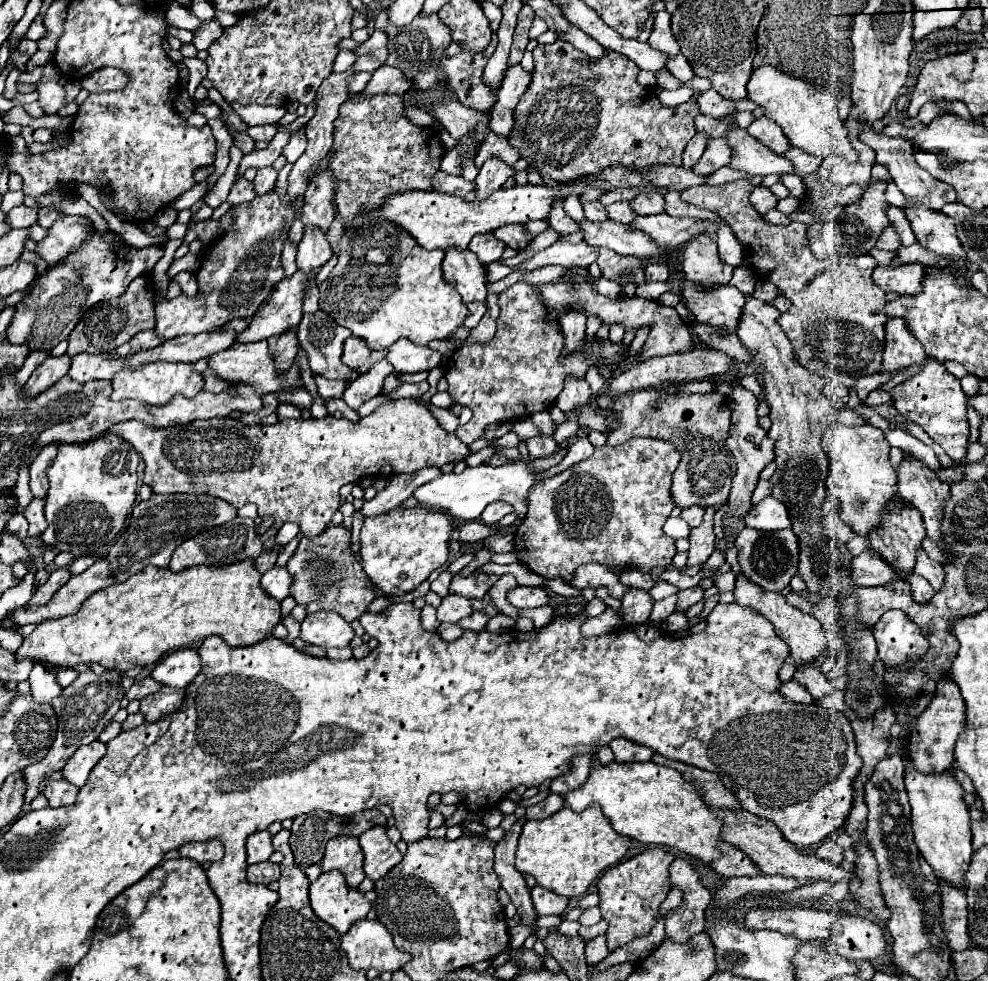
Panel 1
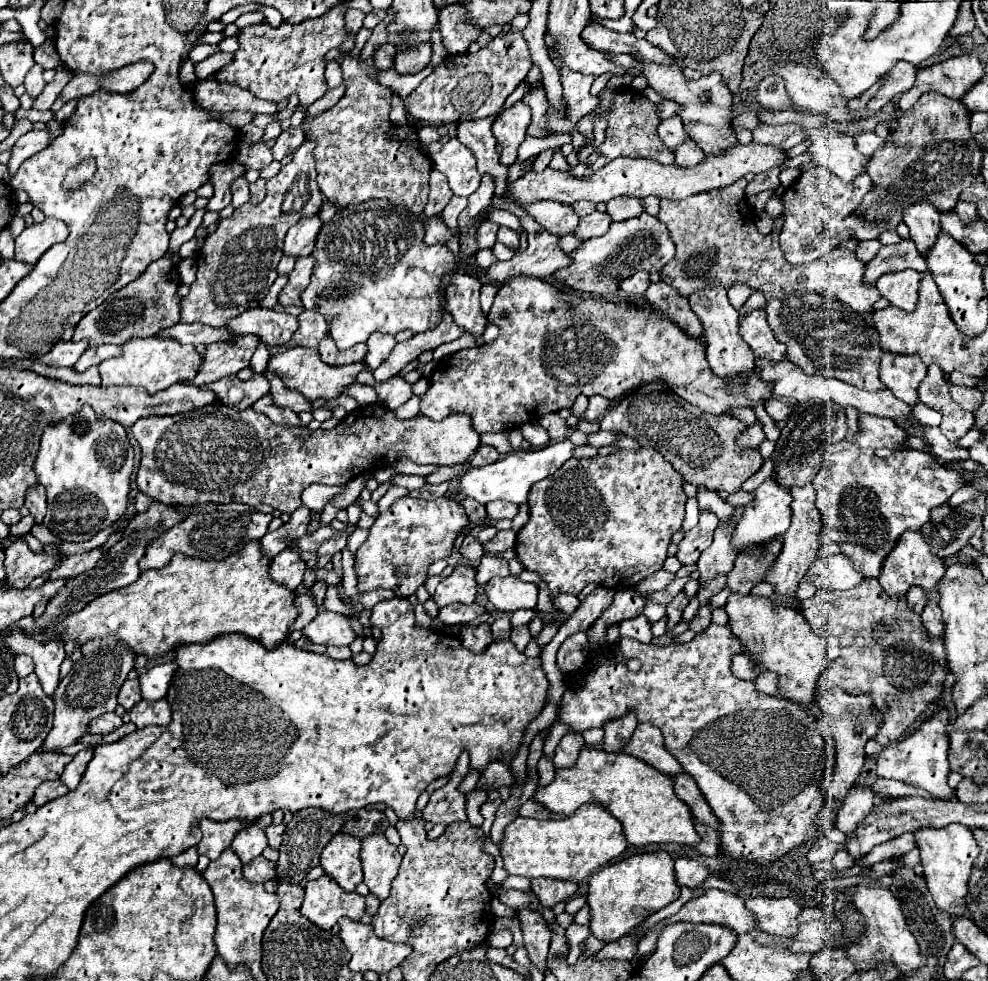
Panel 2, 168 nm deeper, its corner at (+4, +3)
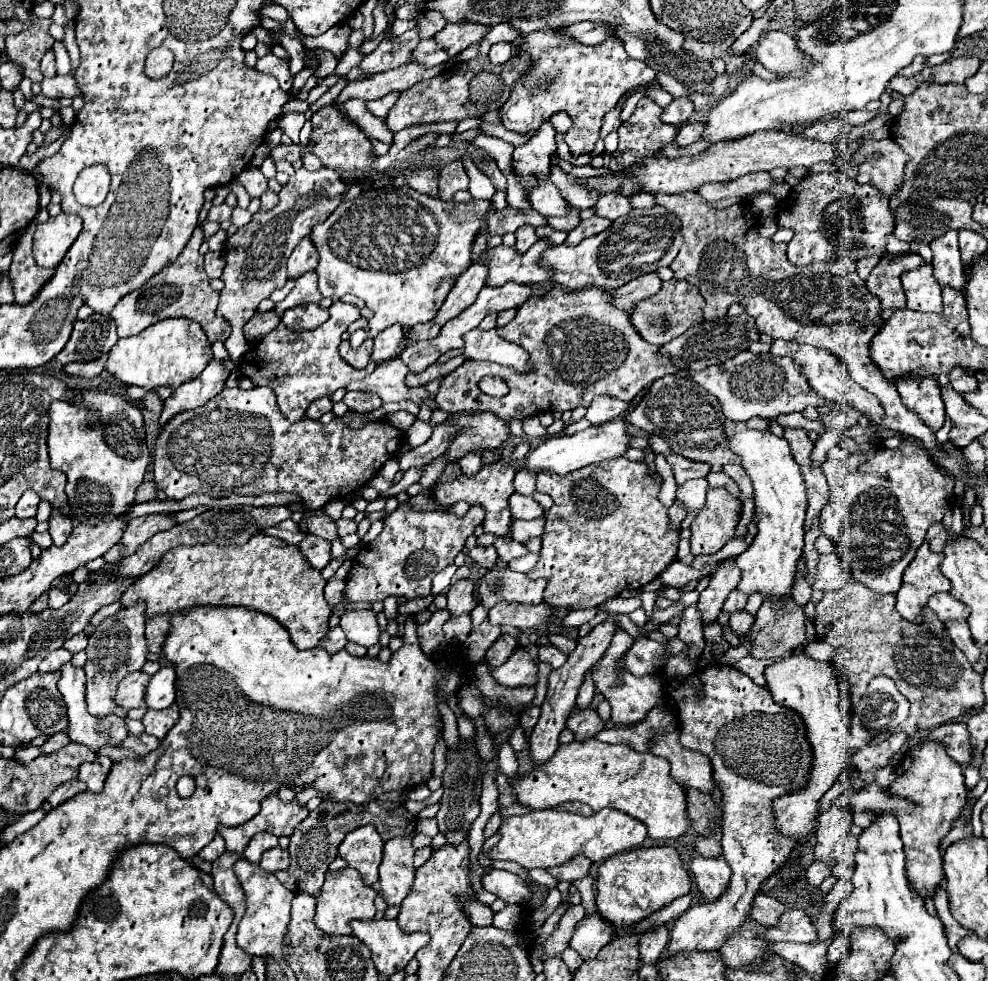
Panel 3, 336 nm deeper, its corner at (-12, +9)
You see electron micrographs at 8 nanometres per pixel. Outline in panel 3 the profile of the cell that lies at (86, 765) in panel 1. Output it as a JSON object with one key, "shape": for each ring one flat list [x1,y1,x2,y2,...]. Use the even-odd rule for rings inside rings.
{"shape":[[98,757,96,761,84,763,84,765,80,767,78,779,88,785,88,791,100,793,100,791,104,789,104,781,106,781,106,777,108,777,108,773,110,773,110,767,112,767,110,757]]}

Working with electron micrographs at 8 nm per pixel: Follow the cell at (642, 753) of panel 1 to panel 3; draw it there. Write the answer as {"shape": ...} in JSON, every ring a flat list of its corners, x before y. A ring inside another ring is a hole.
{"shape":[[616,629,616,635,612,637,608,651,602,655,602,659,594,667,596,671,592,673,596,689,598,689,598,693,602,693,608,699,608,703,612,707,612,721,618,725,640,723,648,715,648,711,664,697,664,683,658,675,636,677,624,667,624,655,628,653,628,649,632,645,634,645,634,637,630,637,624,629]]}

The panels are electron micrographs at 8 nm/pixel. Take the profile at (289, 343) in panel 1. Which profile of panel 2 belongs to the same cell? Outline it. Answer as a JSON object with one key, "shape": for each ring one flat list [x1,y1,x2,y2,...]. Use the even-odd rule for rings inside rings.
{"shape":[[252,307,250,311,244,311,244,315,238,315,236,319,230,319,226,323,226,331,236,335,258,333,260,339,270,347,286,345,296,329,298,329,296,317,266,307]]}

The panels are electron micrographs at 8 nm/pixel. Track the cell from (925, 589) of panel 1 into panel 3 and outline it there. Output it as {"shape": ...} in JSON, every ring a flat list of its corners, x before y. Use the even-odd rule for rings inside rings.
{"shape":[[936,593,930,597,928,607,938,615,944,623,966,623,968,621,968,607,960,601,956,601,950,593]]}

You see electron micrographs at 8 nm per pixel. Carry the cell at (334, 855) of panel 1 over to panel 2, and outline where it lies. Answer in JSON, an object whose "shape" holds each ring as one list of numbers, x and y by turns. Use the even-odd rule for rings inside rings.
{"shape":[[338,833,330,839,320,855,320,865,344,891,354,891,362,881,360,865,360,839,354,835]]}

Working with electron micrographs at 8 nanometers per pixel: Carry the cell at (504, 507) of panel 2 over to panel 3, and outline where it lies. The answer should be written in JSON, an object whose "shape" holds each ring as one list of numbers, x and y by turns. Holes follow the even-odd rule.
{"shape":[[514,493,510,497,510,511,514,519,538,519,544,515,544,509,532,499,532,497,524,497,520,493]]}

